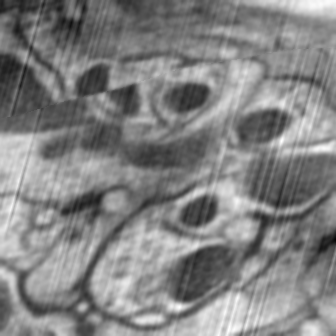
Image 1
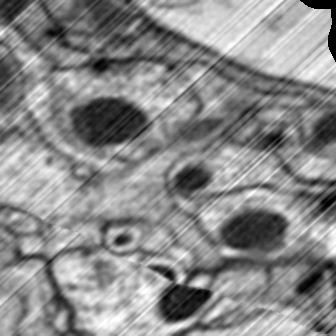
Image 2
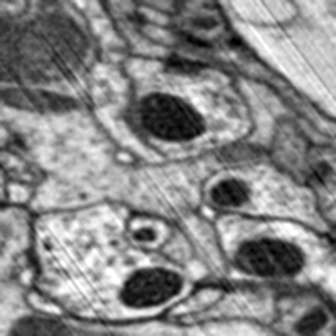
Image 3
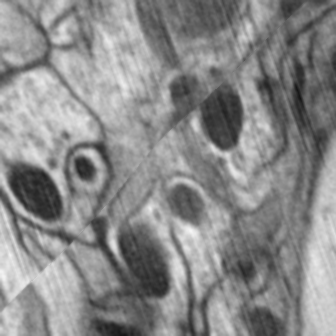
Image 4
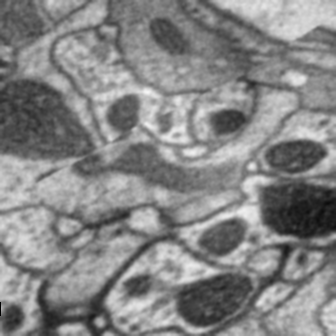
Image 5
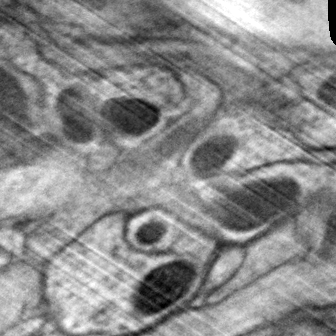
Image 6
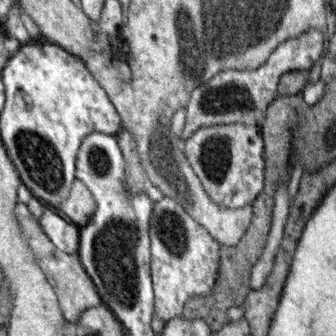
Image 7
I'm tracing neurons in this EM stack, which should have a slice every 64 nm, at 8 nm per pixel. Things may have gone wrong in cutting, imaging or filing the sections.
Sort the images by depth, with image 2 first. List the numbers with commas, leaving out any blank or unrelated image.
2, 3, 4, 6, 7, 1, 5

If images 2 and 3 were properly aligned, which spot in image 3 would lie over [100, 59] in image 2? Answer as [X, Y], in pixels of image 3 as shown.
[170, 55]

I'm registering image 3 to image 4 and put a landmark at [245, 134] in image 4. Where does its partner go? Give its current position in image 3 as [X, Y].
[201, 106]

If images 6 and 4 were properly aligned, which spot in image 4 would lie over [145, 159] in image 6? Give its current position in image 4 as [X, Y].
[181, 139]

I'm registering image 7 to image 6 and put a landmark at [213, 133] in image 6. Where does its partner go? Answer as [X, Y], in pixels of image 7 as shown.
[189, 233]

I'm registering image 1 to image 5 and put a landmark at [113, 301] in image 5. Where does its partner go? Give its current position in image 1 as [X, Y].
[94, 285]

